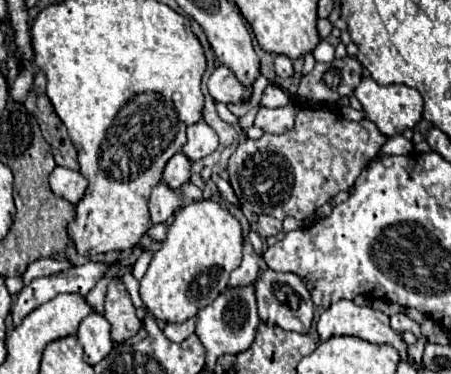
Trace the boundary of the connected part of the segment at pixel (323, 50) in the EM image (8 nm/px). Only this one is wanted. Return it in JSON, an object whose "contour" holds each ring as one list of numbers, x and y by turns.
{"contour":[[321,41,317,47,315,47,315,51,313,51,313,55,315,55,315,61,331,61,333,59,333,53,335,53,335,49,327,43,327,41]]}

